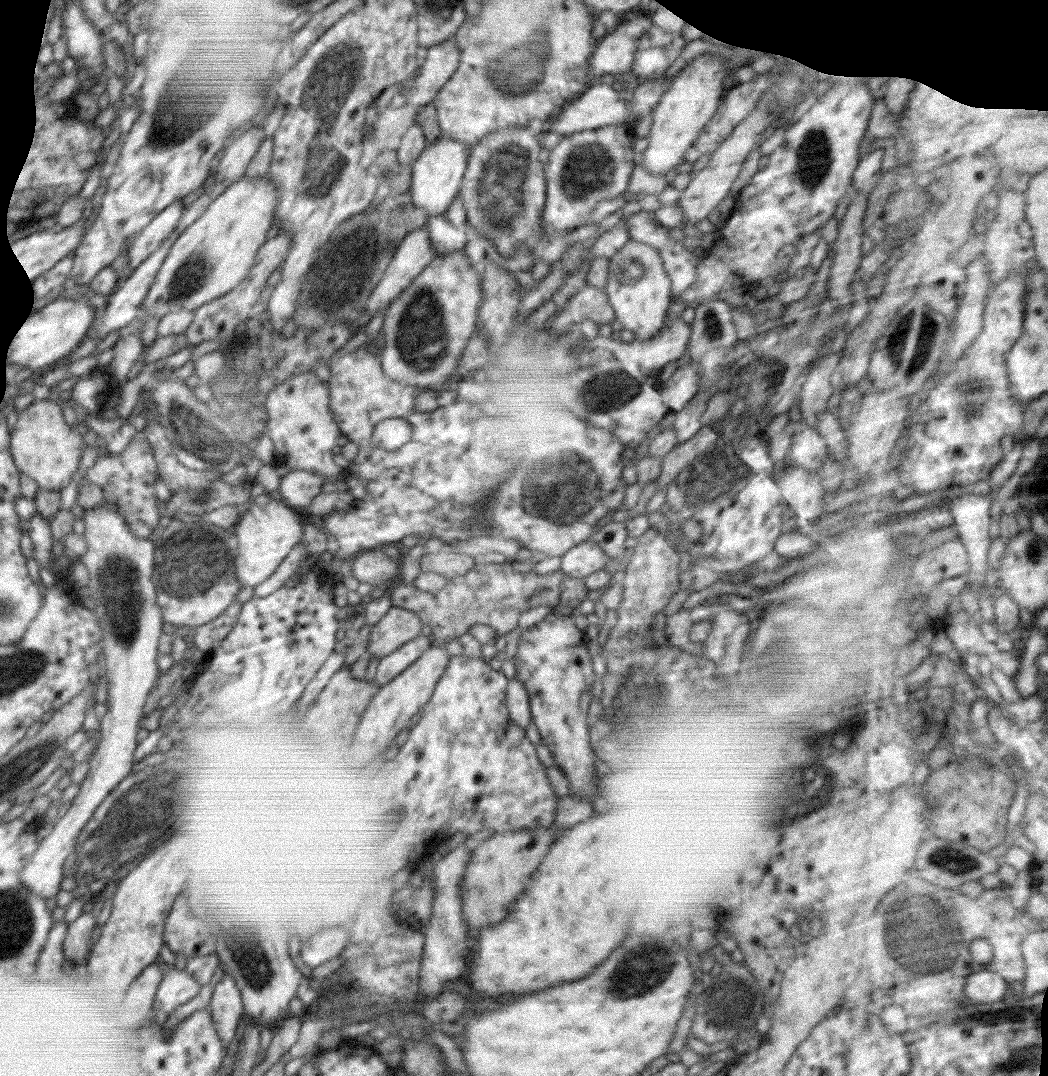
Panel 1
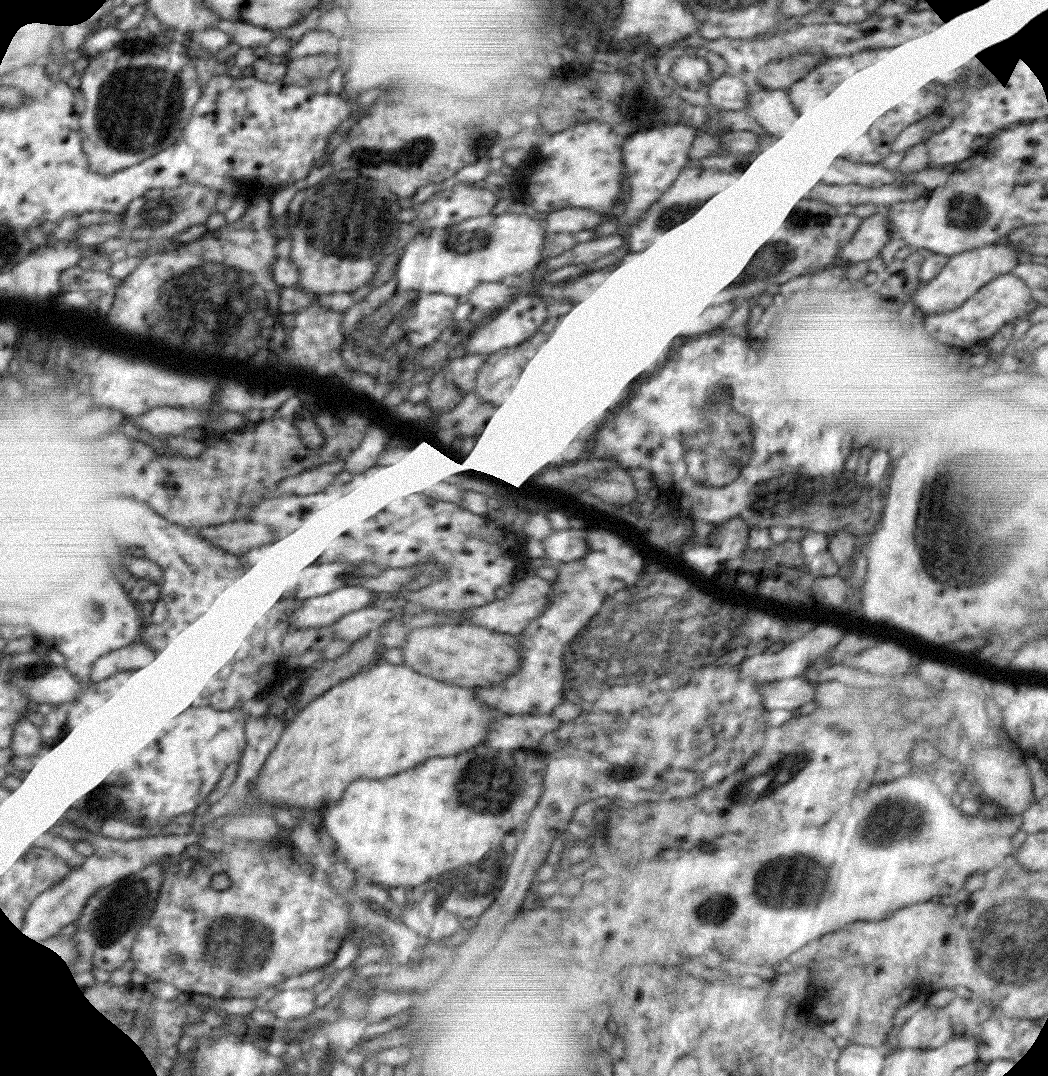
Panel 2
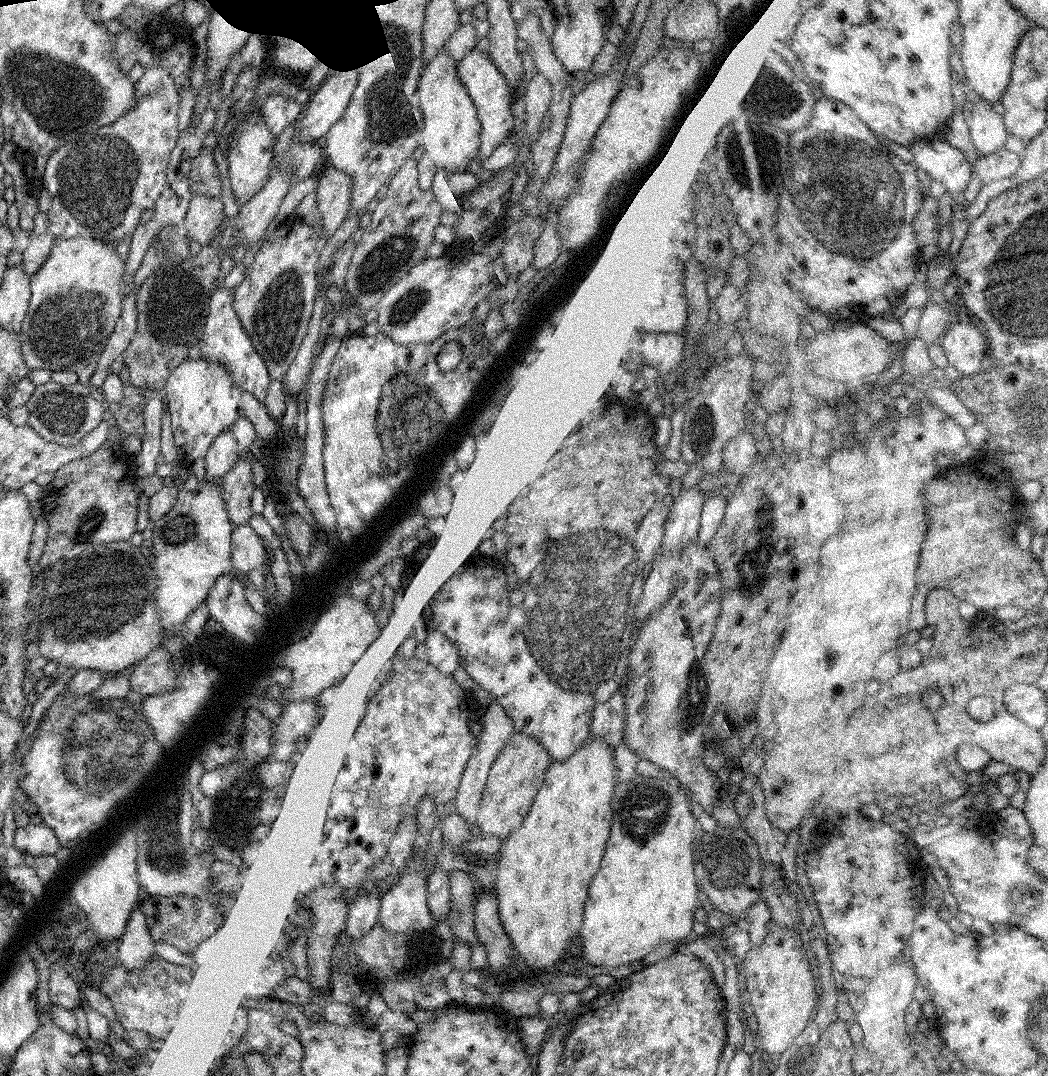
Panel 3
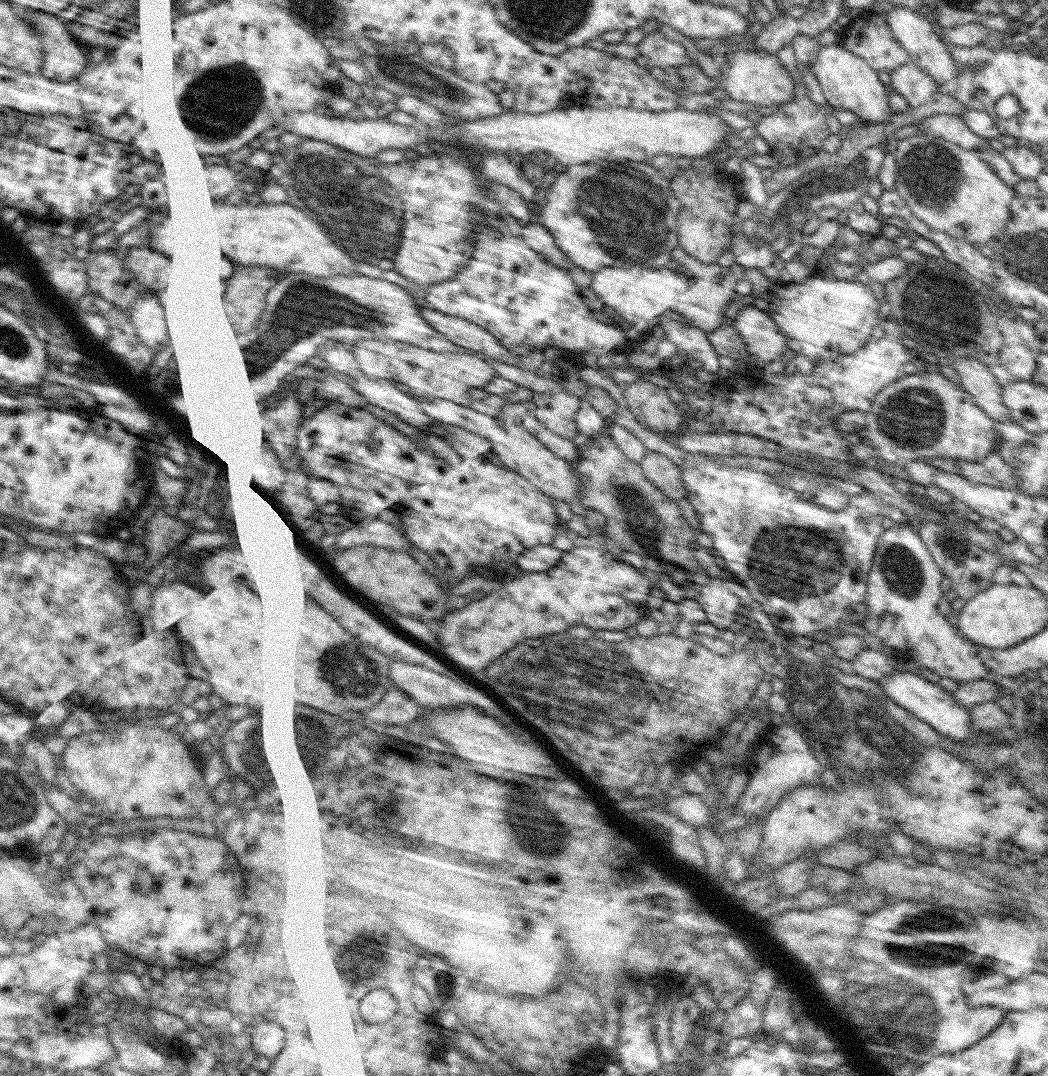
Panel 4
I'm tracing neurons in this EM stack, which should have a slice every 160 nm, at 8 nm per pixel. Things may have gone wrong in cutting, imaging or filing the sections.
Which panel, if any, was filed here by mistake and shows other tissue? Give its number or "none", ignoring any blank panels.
none

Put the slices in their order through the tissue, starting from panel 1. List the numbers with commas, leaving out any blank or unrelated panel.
1, 4, 3, 2

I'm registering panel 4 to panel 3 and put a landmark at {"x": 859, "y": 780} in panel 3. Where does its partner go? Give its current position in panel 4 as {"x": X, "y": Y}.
{"x": 270, "y": 921}

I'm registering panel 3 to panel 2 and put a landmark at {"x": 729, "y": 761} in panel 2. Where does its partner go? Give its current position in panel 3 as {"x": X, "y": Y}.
{"x": 719, "y": 576}

